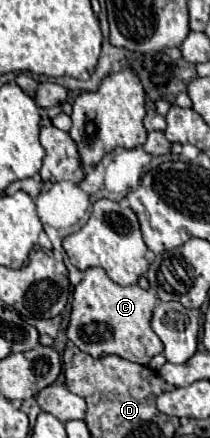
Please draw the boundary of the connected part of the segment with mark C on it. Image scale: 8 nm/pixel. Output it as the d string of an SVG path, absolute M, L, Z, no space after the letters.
M92 267L86 271L84 281L74 289L72 315L66 335L80 351L92 357L118 355L122 359L148 365L148 361L164 349L162 341L150 327L154 307L156 297L150 291L138 285L120 287L106 275L104 269Z

